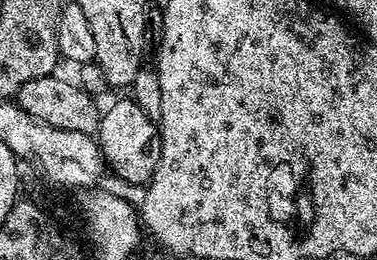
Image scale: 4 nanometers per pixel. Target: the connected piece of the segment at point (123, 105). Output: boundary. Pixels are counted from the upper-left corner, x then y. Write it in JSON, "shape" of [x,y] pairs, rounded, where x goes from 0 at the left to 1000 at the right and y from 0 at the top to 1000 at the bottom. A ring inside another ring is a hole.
{"shape":[[[350,373],[316,381],[292,423],[281,419],[271,435],[252,535],[268,565],[286,650],[302,673],[342,692],[350,712],[393,704],[406,654],[422,631],[427,523],[419,473],[395,454],[390,431],[379,431],[379,415],[369,415],[369,400]]]}

